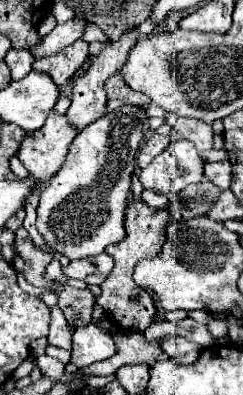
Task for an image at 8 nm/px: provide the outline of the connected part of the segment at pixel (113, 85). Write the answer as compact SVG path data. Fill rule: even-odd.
M115 74L105 82L105 92L107 92L107 110L119 108L123 104L135 104L135 106L145 106L147 108L149 102L151 102L145 94L135 92L133 88L129 88L121 74Z

